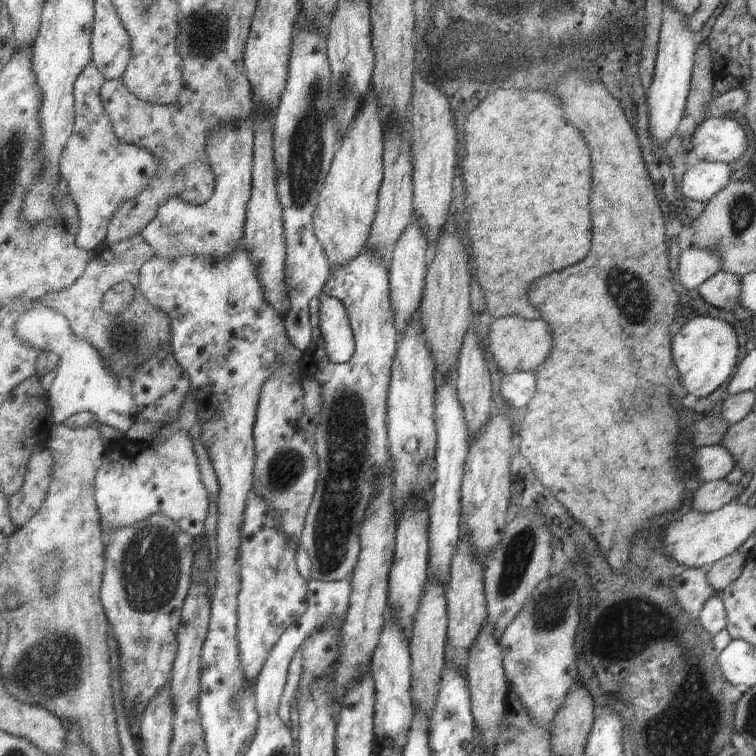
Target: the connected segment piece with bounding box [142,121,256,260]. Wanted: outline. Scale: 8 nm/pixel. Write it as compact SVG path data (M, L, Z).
M250 121L232 123L214 131L208 142L208 155L217 177L216 193L209 202L202 205L190 205L180 197L173 197L160 208L157 218L142 232L142 237L153 247L155 257L173 260L180 260L185 256L226 259L242 246L248 220L248 206L252 200L255 146L256 134Z

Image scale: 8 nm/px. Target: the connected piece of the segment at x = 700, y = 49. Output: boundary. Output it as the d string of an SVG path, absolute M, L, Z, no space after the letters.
M706 39L701 42L697 40L693 53L689 90L684 106L684 114L695 120L695 126L708 116L704 112L709 111L708 100L713 94L711 87L714 81L711 51L706 45Z

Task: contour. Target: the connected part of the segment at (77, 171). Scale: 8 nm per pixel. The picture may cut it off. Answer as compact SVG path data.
M89 63L77 77L74 90L76 129L60 158L61 178L67 181L80 212L76 243L88 251L99 250L105 245L115 213L124 202L138 197L160 171L160 162L154 153L148 152L145 147L123 142L116 135L100 97L105 81L104 74L94 63Z

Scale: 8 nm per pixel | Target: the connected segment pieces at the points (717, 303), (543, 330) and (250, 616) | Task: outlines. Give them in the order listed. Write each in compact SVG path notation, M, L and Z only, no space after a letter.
M719 269L713 276L702 282L696 291L713 308L731 310L738 302L739 277Z
M515 315L493 319L484 342L490 359L496 363L498 370L505 376L517 371L535 370L539 364L543 364L551 352L553 336L547 322L524 319Z
M255 490L250 492L242 526L240 546L241 590L238 596L238 638L240 640L240 661L249 681L257 681L273 647L289 626L303 616L308 609L308 581L299 574L295 556L299 545L291 543L280 530L280 513Z

